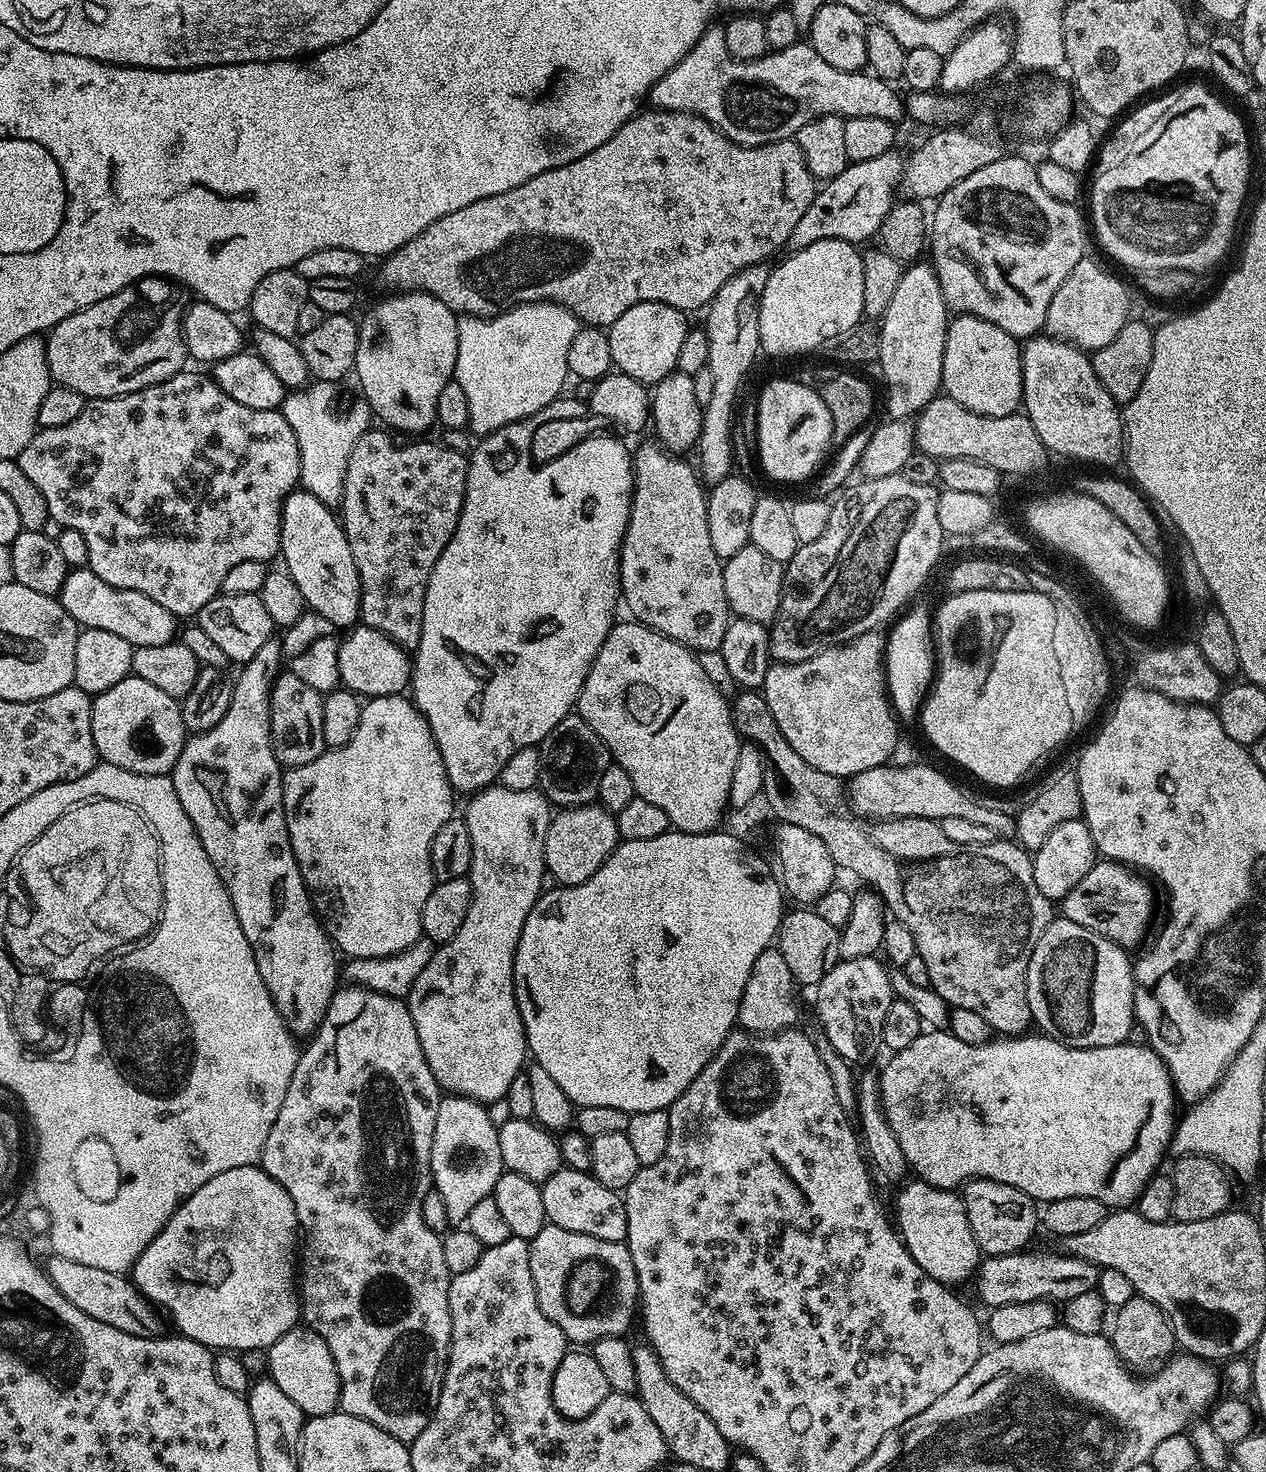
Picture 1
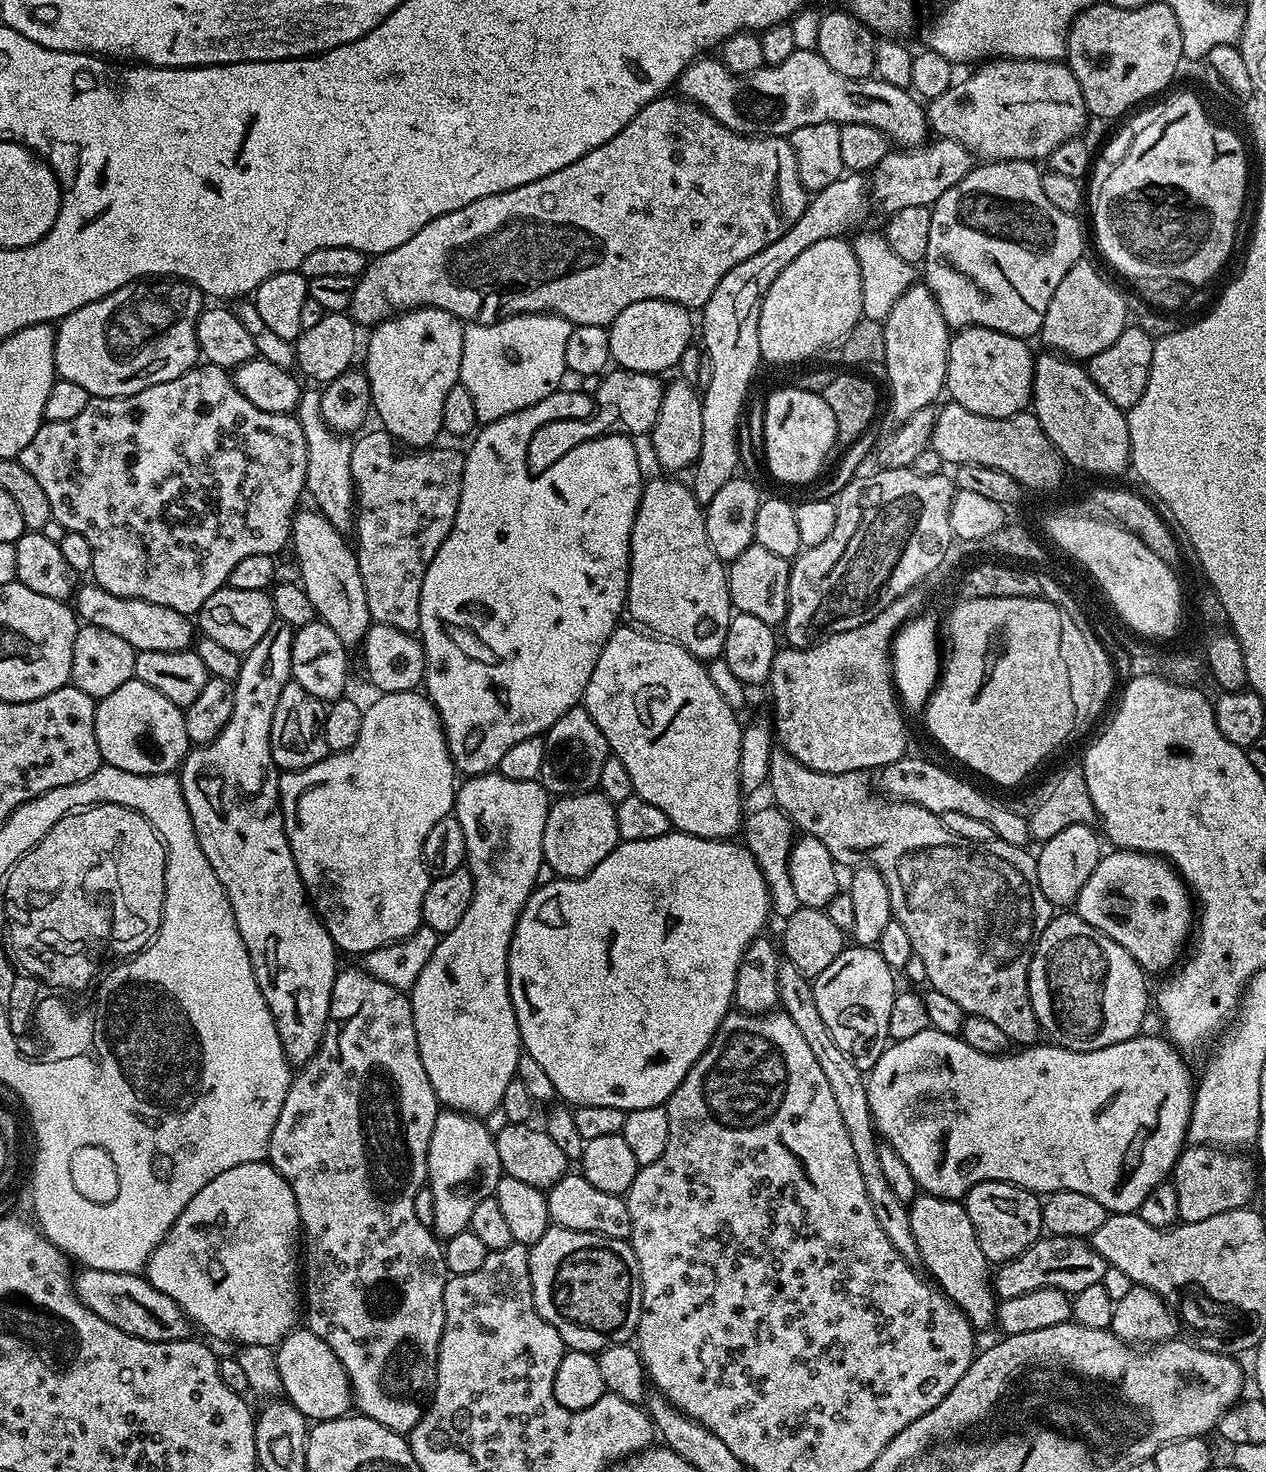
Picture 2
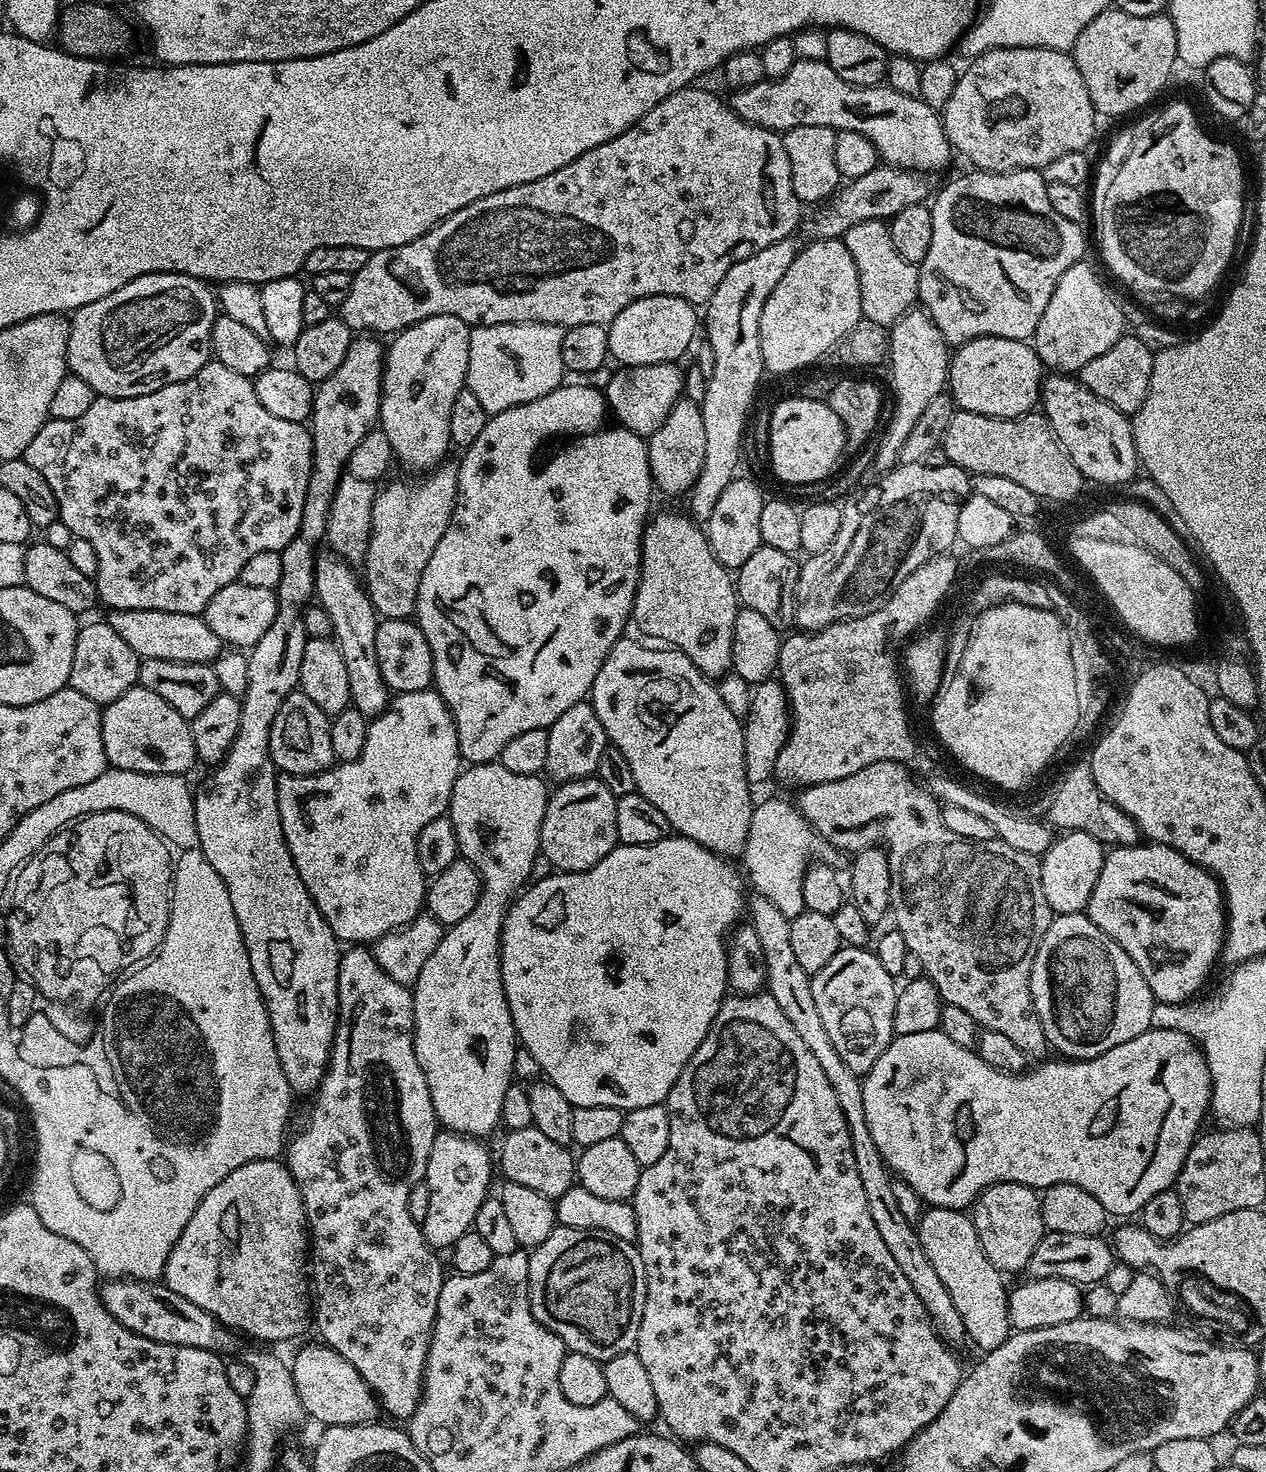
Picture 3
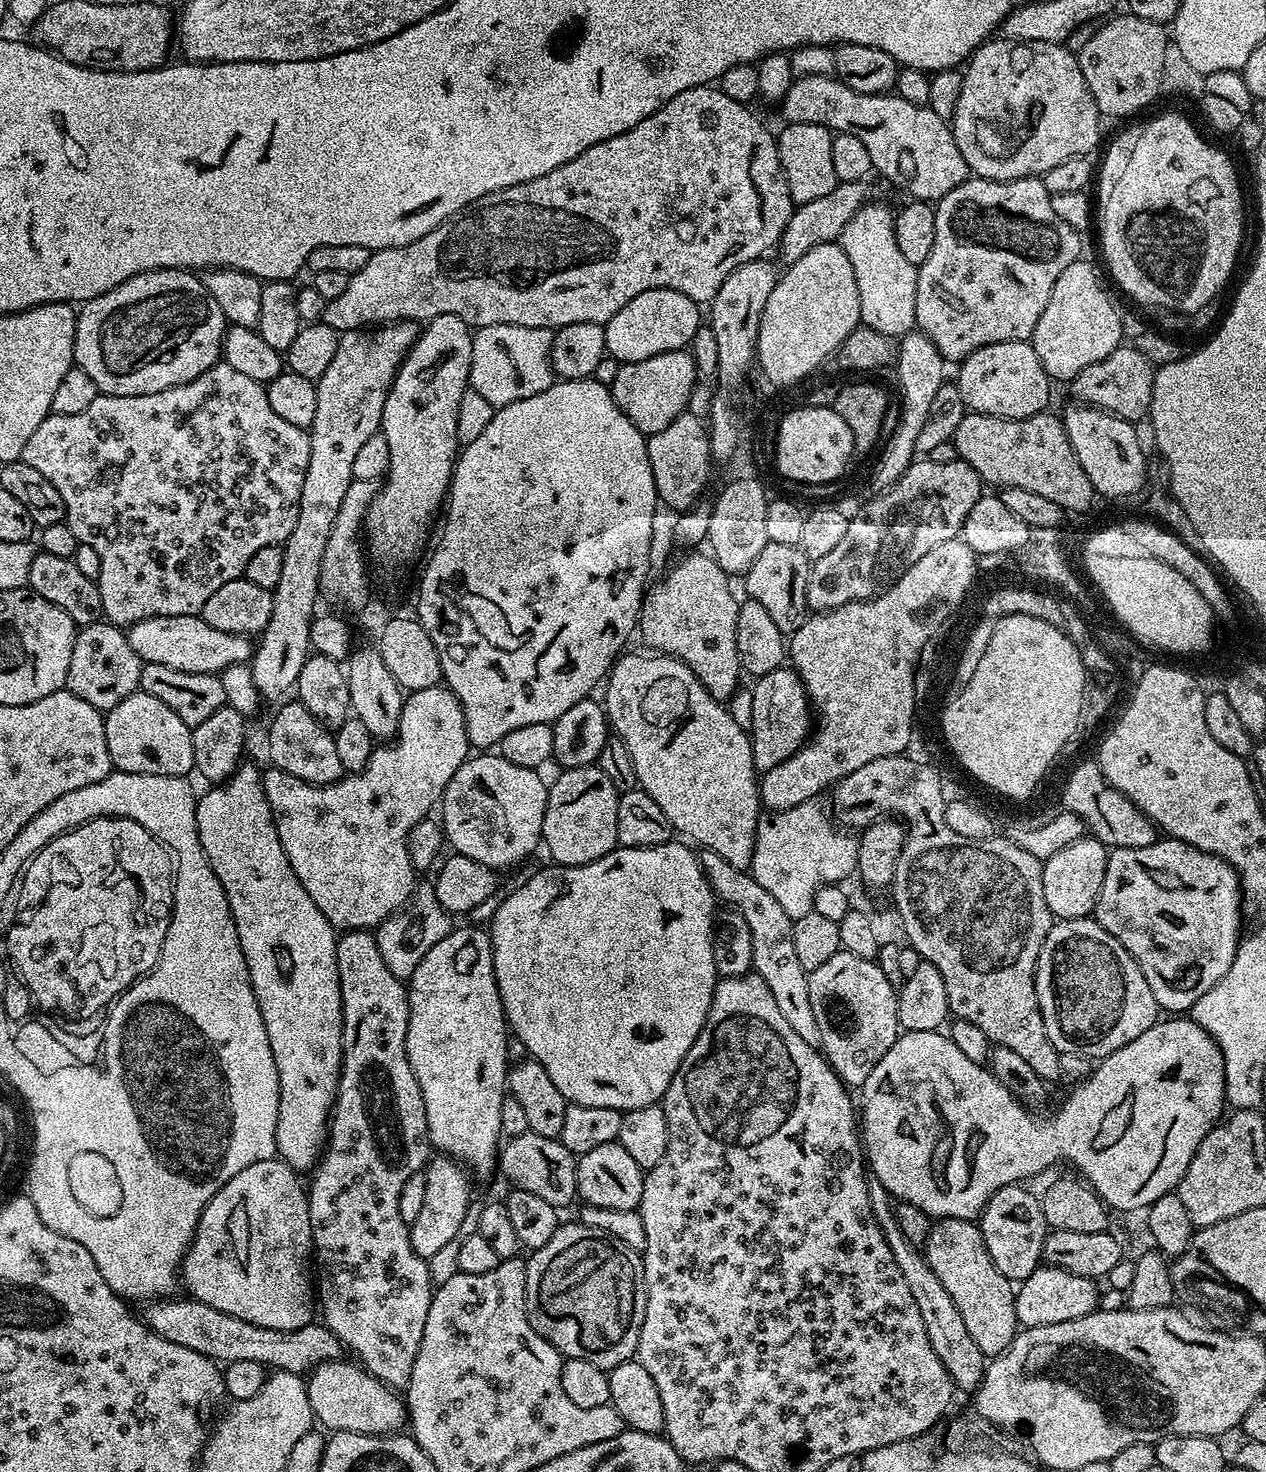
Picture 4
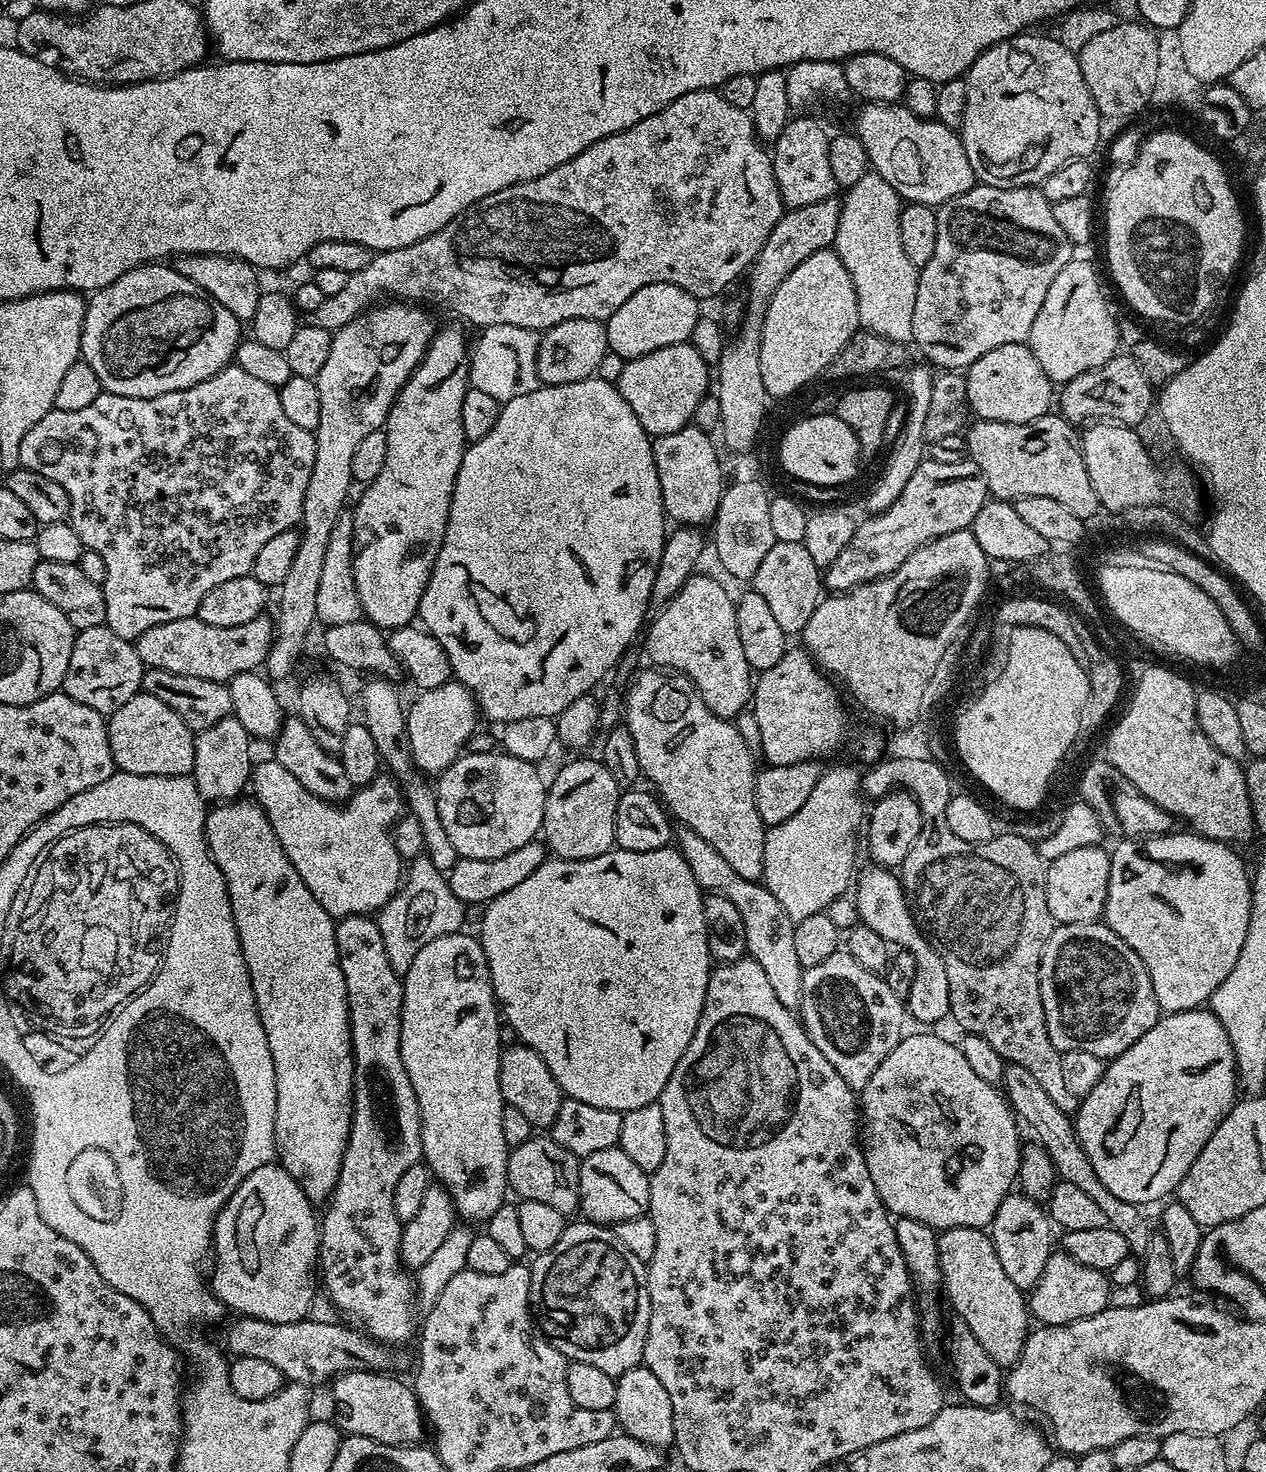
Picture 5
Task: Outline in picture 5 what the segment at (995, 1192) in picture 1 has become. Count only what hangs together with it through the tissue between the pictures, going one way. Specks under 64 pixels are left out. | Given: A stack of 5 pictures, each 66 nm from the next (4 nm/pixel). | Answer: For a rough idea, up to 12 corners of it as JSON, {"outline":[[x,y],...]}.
{"outline":[[1005,1196],[990,1235],[1006,1278],[1031,1293],[1054,1251],[1037,1201]]}

